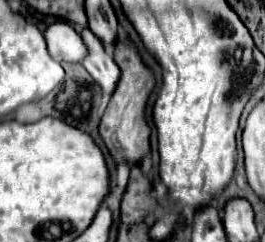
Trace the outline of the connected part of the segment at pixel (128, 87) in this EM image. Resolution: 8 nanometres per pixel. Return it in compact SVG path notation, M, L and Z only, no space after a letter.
M127 37L117 39L117 43L115 43L115 61L117 61L117 65L121 69L121 77L119 77L115 93L113 93L107 109L105 109L105 115L103 115L101 125L99 125L99 131L101 131L101 137L103 137L105 145L107 145L107 149L113 155L115 163L119 163L123 159L139 163L149 153L151 127L147 125L147 119L145 119L145 107L147 107L149 95L155 89L155 75L143 63L137 47Z

